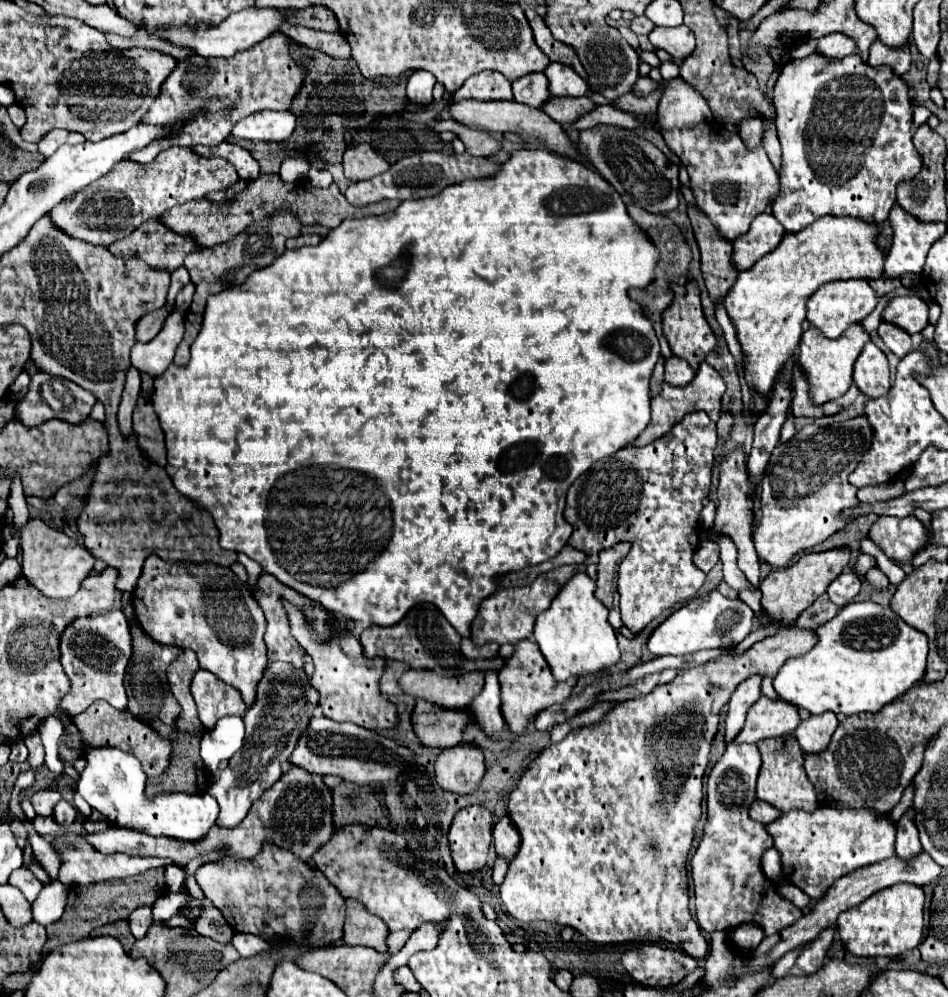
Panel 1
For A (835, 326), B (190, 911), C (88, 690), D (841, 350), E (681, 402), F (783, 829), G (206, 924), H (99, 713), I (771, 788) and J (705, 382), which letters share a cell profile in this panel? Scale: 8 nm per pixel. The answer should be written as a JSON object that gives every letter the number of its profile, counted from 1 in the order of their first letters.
{"A":1,"B":2,"C":3,"D":4,"E":5,"F":6,"G":7,"H":8,"I":9,"J":5}

